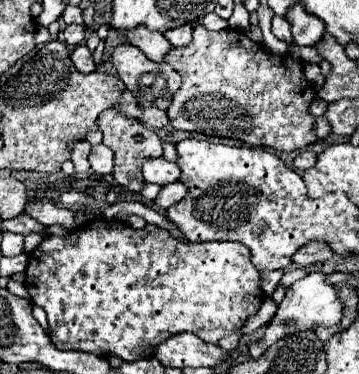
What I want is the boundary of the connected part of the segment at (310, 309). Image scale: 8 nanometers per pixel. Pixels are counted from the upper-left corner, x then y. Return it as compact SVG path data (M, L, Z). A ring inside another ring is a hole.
M315 272L315 274L309 274L305 276L303 280L295 282L289 290L287 290L287 296L283 298L283 302L277 306L277 312L275 312L275 318L271 320L271 324L267 324L267 330L265 330L265 336L257 342L251 342L249 346L249 354L251 358L259 358L273 342L285 338L285 336L291 336L291 334L299 334L299 332L307 332L307 330L315 330L317 326L333 326L333 324L339 324L341 322L341 302L337 298L337 292L331 284L325 282L325 274L321 272Z

